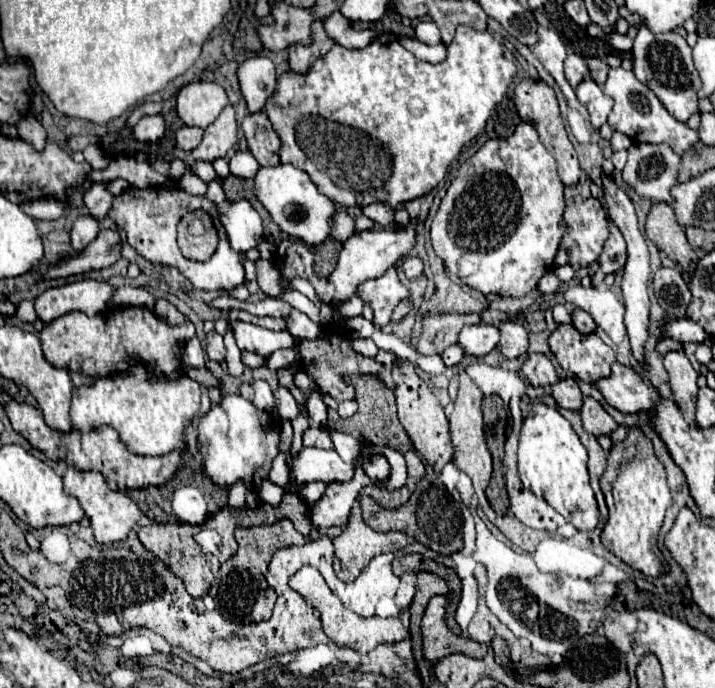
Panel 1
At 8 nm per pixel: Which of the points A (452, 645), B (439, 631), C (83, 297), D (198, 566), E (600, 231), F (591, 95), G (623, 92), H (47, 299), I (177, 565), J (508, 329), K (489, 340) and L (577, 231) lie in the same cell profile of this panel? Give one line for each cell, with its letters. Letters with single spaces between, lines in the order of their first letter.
A B
C H
D I
E L
F
G
J
K

